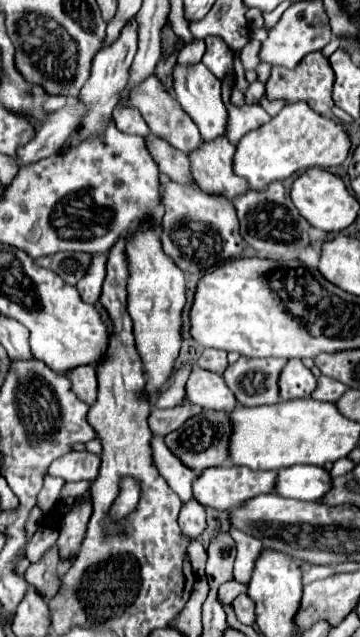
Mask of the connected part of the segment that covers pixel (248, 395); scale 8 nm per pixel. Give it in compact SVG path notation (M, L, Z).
M245 358L231 364L223 378L243 406L275 404L279 400L279 374L285 358Z

